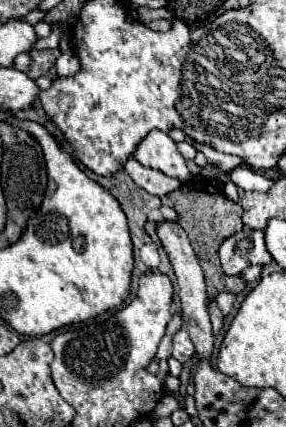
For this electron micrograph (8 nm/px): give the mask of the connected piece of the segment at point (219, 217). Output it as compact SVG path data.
M194 179L190 183L184 183L178 191L172 191L170 193L170 201L174 203L174 209L178 211L180 215L180 225L184 227L184 231L188 233L190 241L192 241L192 247L196 251L196 257L200 259L200 267L204 271L204 277L206 277L206 291L208 291L208 303L216 299L218 293L222 291L228 291L228 293L234 293L238 295L240 291L244 291L246 283L242 281L240 275L236 277L228 277L222 273L220 269L220 261L218 261L218 247L224 239L228 239L230 235L242 231L242 207L234 201L230 201L224 191L216 185L210 185L208 181L200 181L200 179Z

